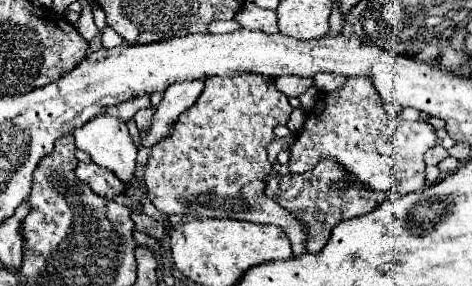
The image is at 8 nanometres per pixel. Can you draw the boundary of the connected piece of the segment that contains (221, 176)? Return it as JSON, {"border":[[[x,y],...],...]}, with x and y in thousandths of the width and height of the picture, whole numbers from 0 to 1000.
{"border":[[[528,255],[502,269],[439,269],[434,311],[413,353],[409,374],[388,388],[367,437],[362,465],[341,486],[316,542],[307,577],[307,647],[320,689],[320,710],[354,745],[354,752],[392,752],[413,766],[434,759],[477,759],[477,766],[511,766],[532,780],[587,787],[604,808],[617,843],[621,892],[638,892],[646,878],[646,808],[638,780],[591,710],[561,682],[561,626],[574,598],[574,570],[566,556],[566,514],[583,493],[583,444],[604,437],[621,374],[608,339],[583,311],[583,283],[561,262]]]}

